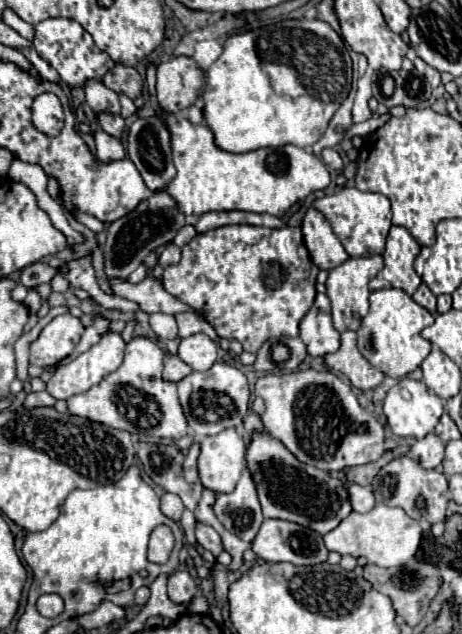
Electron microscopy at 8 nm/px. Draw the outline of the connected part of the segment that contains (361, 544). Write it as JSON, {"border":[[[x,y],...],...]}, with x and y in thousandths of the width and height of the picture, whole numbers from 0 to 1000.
{"border":[[[820,793],[799,809],[760,806],[699,850],[703,850],[703,860],[712,869],[729,869],[738,875],[790,879],[794,888],[807,888],[820,894],[859,894],[859,891],[881,888],[890,879],[898,879],[898,872],[911,860],[911,828],[907,828],[907,822],[881,815],[881,809],[872,809],[872,803]]]}

